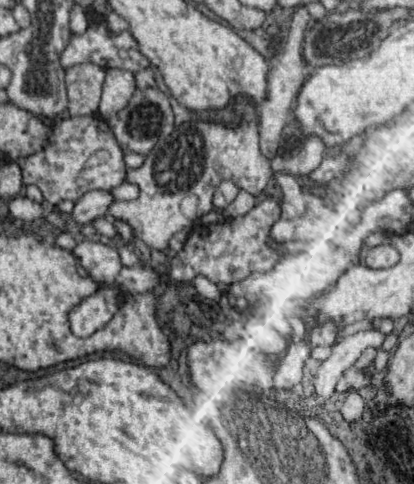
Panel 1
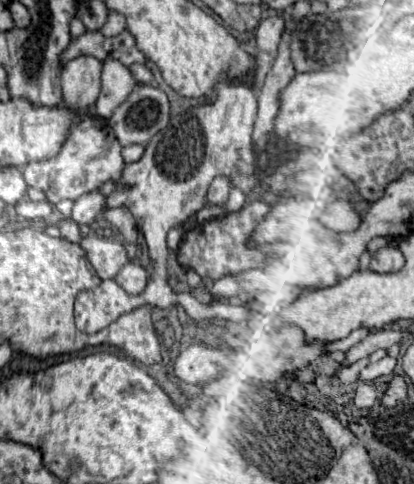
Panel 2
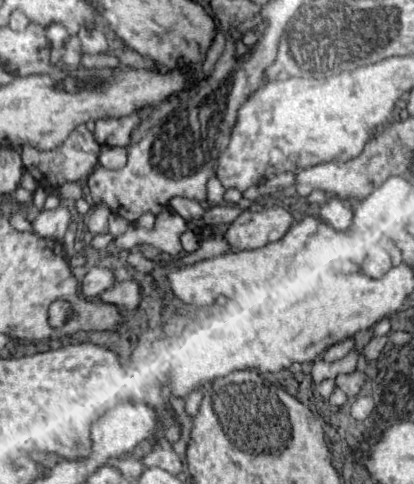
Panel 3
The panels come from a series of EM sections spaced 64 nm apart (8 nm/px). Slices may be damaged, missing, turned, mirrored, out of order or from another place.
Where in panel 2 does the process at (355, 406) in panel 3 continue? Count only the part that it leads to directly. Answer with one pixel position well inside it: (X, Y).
(397, 392)

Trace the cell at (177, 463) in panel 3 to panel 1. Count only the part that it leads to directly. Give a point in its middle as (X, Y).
(191, 483)

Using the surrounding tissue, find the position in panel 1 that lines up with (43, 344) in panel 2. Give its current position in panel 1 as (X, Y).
(33, 352)

